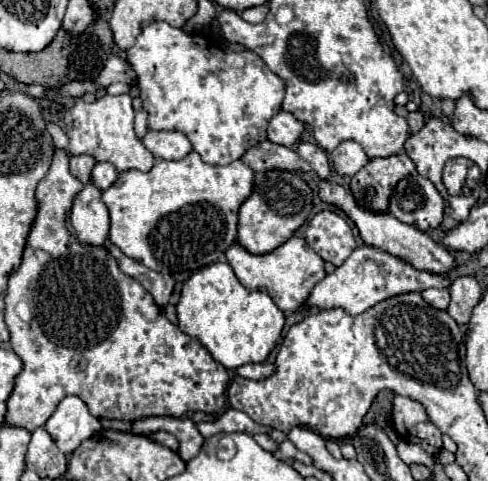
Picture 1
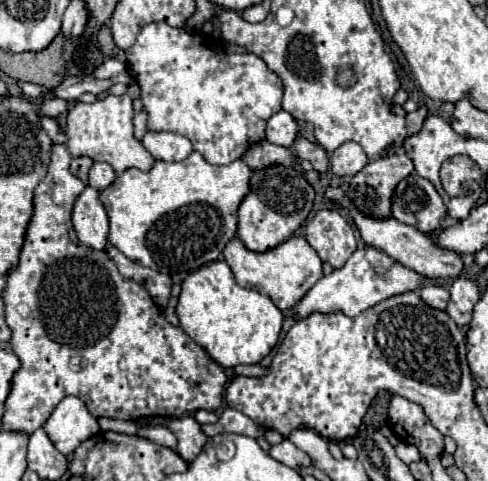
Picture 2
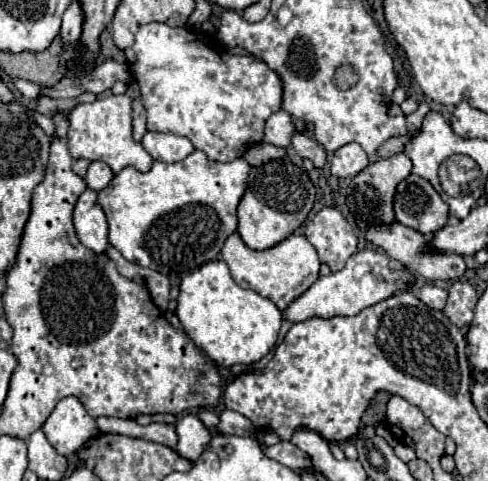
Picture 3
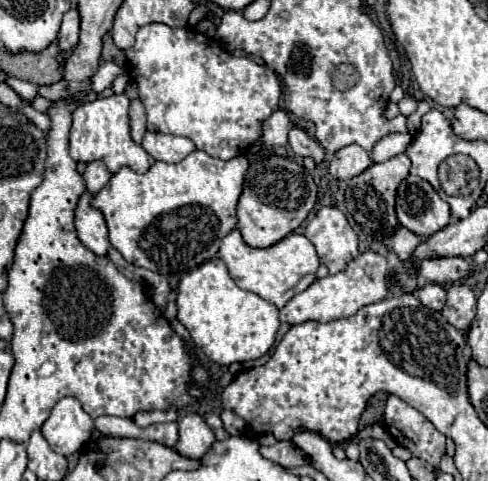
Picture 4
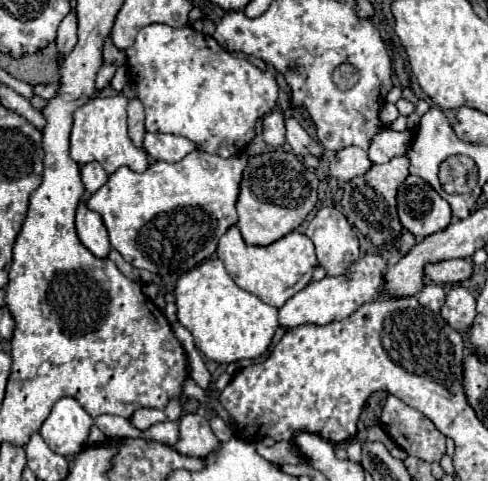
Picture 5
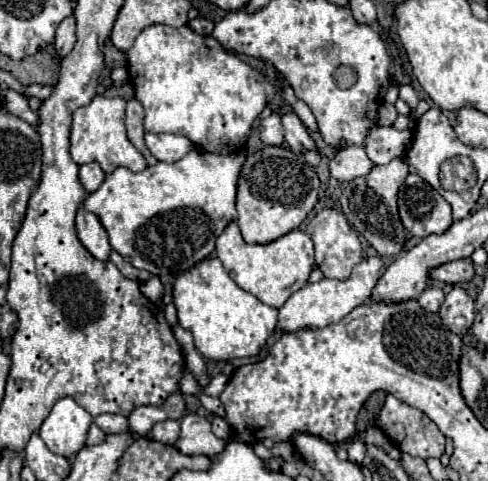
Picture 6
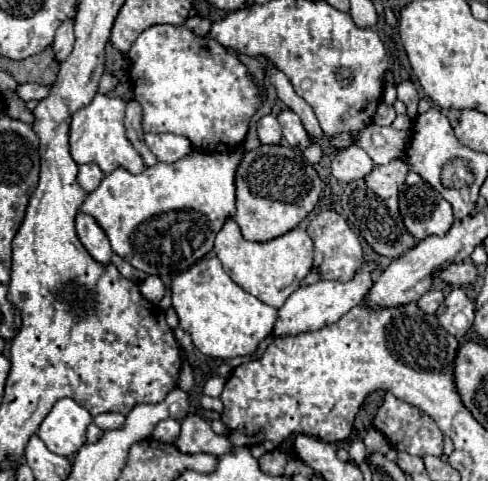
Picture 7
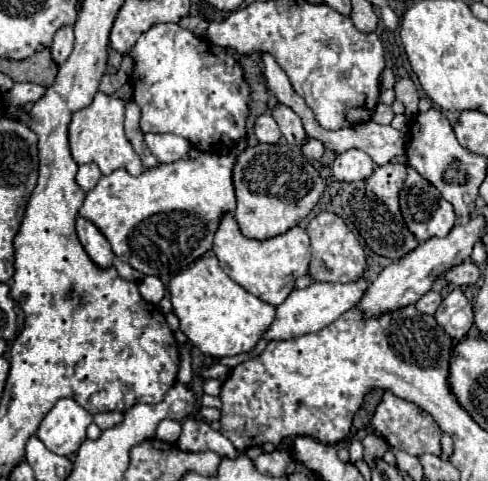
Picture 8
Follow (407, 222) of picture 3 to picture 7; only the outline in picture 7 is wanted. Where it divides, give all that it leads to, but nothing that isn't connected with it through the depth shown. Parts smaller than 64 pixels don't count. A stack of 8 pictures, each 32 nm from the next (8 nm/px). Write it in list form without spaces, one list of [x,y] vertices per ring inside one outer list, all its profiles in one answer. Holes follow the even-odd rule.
[[[410,172],[400,190],[400,216],[406,230],[424,240],[430,234],[446,234],[454,222],[452,206],[418,174]]]

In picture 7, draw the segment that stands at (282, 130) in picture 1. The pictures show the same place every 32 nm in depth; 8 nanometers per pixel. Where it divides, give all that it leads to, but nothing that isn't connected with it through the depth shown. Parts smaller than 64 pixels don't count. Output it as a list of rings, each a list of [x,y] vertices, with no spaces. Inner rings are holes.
[[[268,114],[258,122],[258,138],[262,144],[280,144],[282,128],[276,114]]]

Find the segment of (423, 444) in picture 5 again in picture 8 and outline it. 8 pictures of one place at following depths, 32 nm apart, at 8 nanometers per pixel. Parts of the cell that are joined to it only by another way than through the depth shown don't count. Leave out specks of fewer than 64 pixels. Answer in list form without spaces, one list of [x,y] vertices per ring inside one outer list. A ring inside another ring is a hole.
[[[384,392],[380,406],[376,408],[376,414],[372,418],[372,426],[376,432],[380,432],[386,442],[394,448],[400,448],[412,456],[422,456],[426,452],[440,456],[442,454],[442,446],[440,446],[440,438],[442,438],[442,430],[438,428],[438,424],[432,420],[432,416],[428,416],[424,410],[420,410],[416,404],[400,400],[398,396],[394,396],[392,392]]]

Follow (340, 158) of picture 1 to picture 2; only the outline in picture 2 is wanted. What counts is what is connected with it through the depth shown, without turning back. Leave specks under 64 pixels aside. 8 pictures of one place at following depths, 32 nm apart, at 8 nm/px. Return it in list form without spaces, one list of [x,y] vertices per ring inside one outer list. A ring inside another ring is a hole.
[[[344,142],[330,156],[330,168],[338,176],[354,176],[368,164],[368,156],[356,142]]]

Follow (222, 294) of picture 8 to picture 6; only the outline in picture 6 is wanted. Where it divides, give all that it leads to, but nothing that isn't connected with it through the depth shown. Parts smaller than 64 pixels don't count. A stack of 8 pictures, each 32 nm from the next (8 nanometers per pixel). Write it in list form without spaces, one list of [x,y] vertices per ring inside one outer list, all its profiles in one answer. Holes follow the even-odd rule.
[[[206,258],[188,272],[184,272],[182,276],[178,276],[178,280],[174,282],[174,304],[178,310],[178,324],[192,332],[198,352],[210,360],[230,362],[234,358],[258,356],[266,346],[268,338],[274,334],[278,322],[278,310],[260,302],[250,292],[238,288],[218,258]]]

